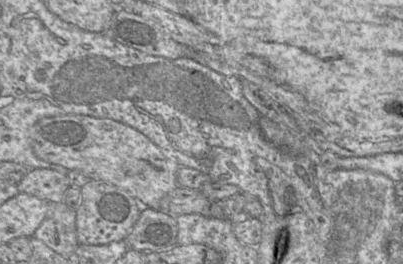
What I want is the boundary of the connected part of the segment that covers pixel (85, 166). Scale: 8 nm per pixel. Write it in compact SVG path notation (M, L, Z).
M57 115L36 122L29 129L34 154L49 163L68 170L78 170L88 179L100 180L127 192L143 207L158 209L160 201L173 191L177 184L177 161L163 152L144 134L121 122L87 115Z

